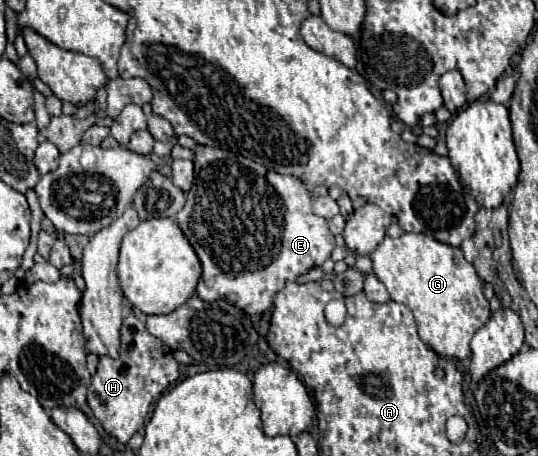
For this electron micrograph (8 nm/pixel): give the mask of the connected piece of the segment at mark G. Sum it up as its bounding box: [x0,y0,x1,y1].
[370,234,490,358]

